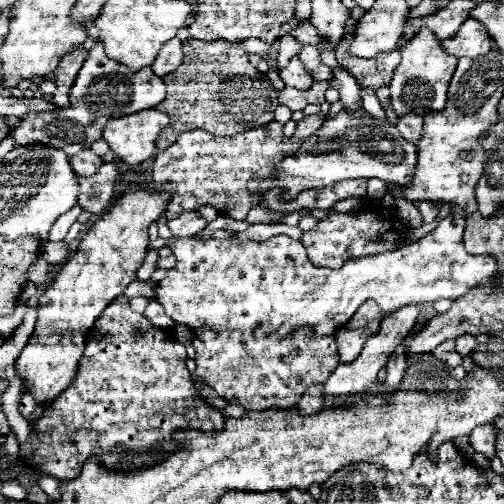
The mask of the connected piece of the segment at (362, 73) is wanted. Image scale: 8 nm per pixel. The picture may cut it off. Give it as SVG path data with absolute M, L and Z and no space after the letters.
M399 51L384 52L373 59L358 59L352 55L352 77L372 91L388 85L392 79L392 69L399 64Z

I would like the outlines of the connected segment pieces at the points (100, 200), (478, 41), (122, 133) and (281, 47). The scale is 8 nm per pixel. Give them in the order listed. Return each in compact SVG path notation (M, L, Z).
M102 163L96 175L78 177L80 183L80 207L88 213L102 213L114 199L114 187L120 179L116 163Z
M466 19L466 23L462 23L460 31L452 37L452 39L444 39L442 47L446 53L454 55L454 57L482 57L486 55L494 43L492 37L488 35L488 29L476 21L476 19Z
M158 109L138 111L136 115L112 119L102 137L114 155L128 163L138 165L148 161L156 153L156 137L170 123L170 117Z
M290 33L278 39L278 67L286 67L292 57L296 57L302 49L302 43L296 41Z

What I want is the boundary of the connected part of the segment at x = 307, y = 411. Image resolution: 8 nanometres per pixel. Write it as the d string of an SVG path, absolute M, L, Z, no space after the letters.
M316 383L316 387L308 387L298 403L298 409L302 415L312 415L324 409L324 399L320 399L320 395L324 395L324 385Z

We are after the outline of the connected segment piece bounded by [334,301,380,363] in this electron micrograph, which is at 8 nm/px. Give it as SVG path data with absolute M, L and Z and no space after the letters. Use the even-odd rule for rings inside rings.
M366 301L360 309L352 315L352 319L336 331L338 343L338 357L340 363L352 363L356 359L370 335L376 335L380 327L380 309L376 303Z

